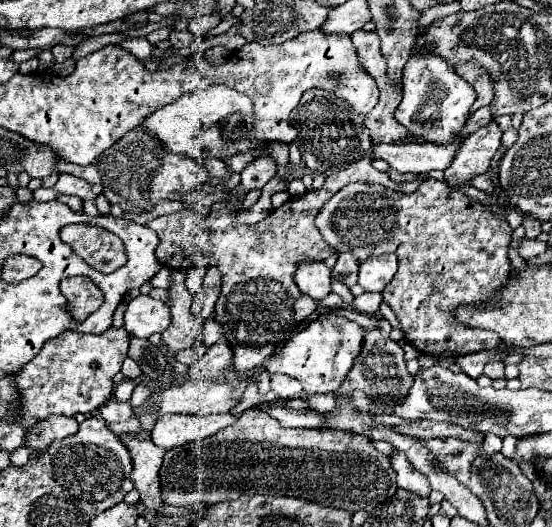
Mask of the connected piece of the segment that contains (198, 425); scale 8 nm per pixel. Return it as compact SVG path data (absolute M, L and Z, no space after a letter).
M165 414L155 424L155 444L165 450L197 442L213 436L215 432L231 426L237 416L217 414L217 416L195 416L195 414Z

